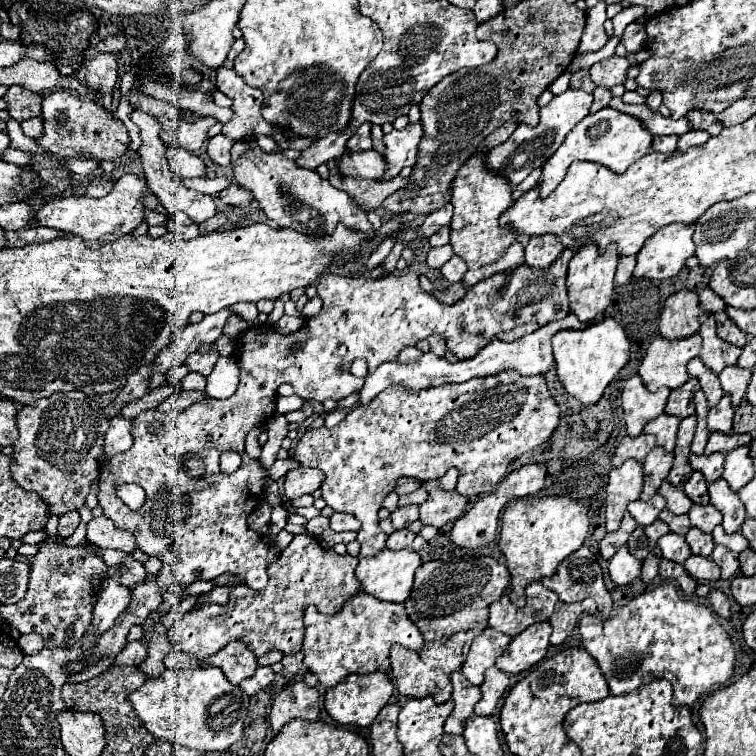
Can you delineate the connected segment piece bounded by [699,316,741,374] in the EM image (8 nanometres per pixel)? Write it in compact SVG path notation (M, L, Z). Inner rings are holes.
M709 316L705 320L705 324L699 328L699 334L703 338L703 350L701 350L701 360L703 364L713 372L719 374L723 368L727 366L735 366L739 356L741 356L741 348L727 344L725 340L721 340L715 332L715 320L713 316Z

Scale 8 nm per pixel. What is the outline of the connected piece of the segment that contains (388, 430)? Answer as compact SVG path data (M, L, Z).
M503 370L485 378L471 378L461 384L443 384L425 390L409 390L403 386L381 392L371 404L357 406L347 418L333 428L317 428L305 432L295 446L295 458L309 468L325 472L325 484L321 486L323 500L337 512L349 512L361 520L361 532L357 540L361 544L361 558L375 556L385 548L387 534L379 528L377 512L383 508L383 500L393 492L401 476L431 480L443 476L449 468L459 470L456 491L463 496L489 494L505 478L507 466L521 454L535 450L549 442L561 420L561 408L553 400L543 374L521 376L515 370Z

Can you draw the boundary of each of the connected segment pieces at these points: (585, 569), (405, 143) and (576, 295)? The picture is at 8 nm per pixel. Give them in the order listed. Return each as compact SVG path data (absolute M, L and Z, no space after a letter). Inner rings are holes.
M587 546L579 548L569 558L565 558L557 566L557 572L549 578L543 578L541 582L567 604L593 598L601 616L607 618L611 612L613 602L611 594L603 584L601 566Z
M409 124L405 130L393 130L389 134L385 134L385 162L387 162L387 170L385 174L379 178L379 182L391 180L395 178L405 166L413 166L417 160L417 146L421 142L421 134L423 128L421 124Z
M589 242L589 244L583 244L575 252L573 260L569 262L567 290L569 290L569 300L571 300L571 312L575 312L581 322L593 322L597 314L601 314L611 304L617 260L619 260L619 254L617 254L615 244L607 252L599 252L597 244Z

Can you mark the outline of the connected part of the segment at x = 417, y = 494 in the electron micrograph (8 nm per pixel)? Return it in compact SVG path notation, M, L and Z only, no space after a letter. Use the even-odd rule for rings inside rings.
M415 490L411 494L405 494L399 498L399 506L407 506L407 504L421 504L427 498L425 490Z

